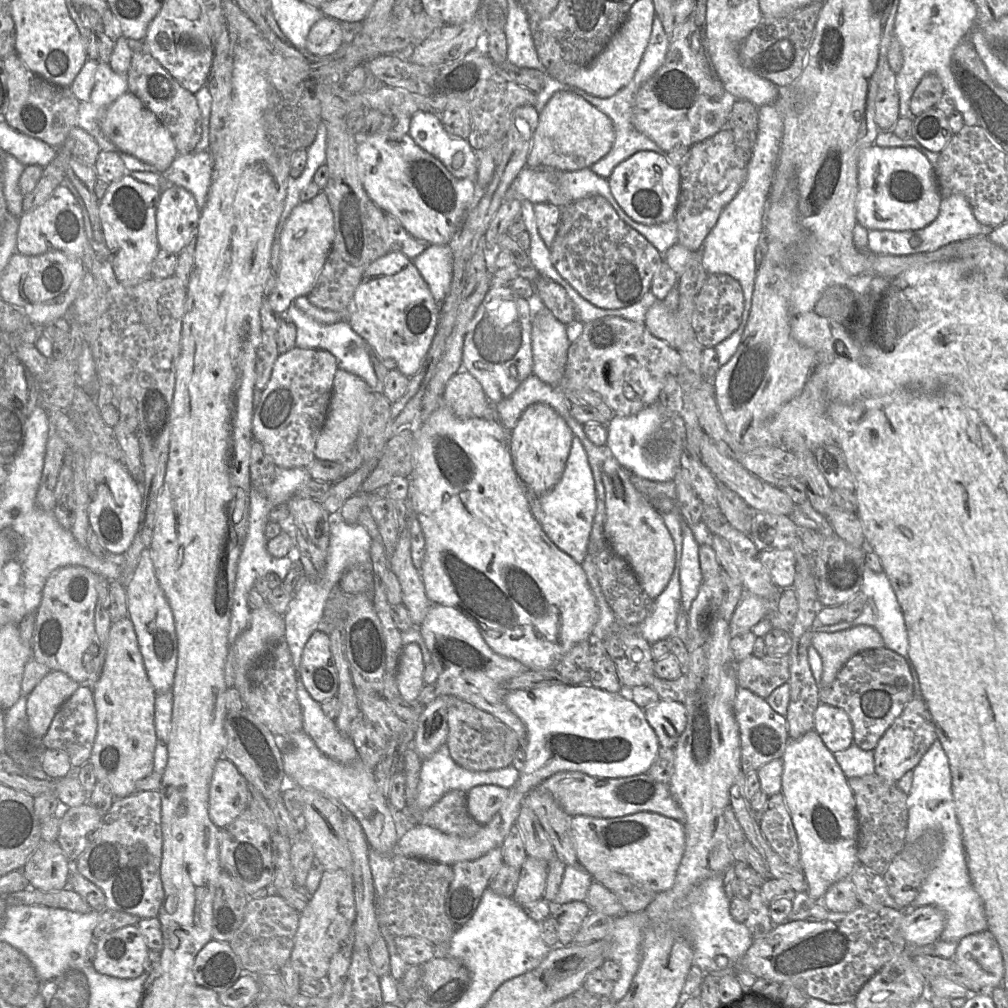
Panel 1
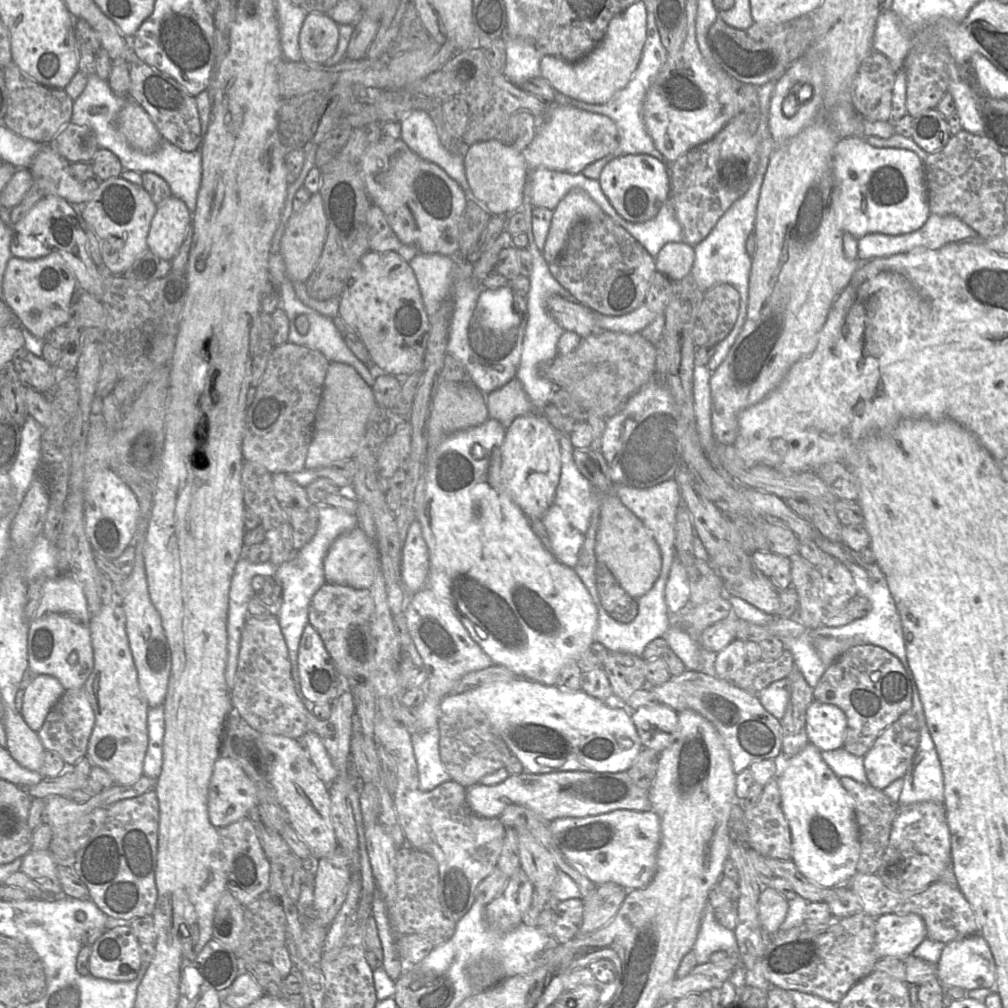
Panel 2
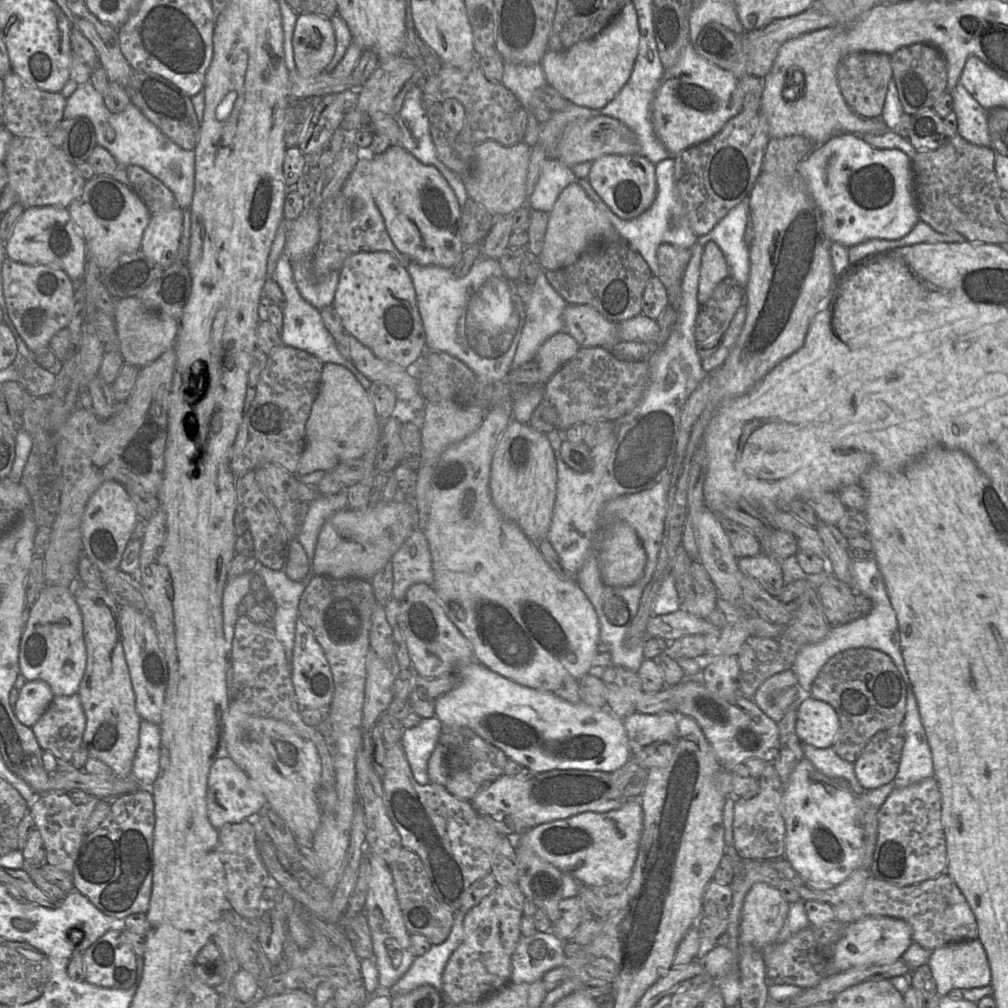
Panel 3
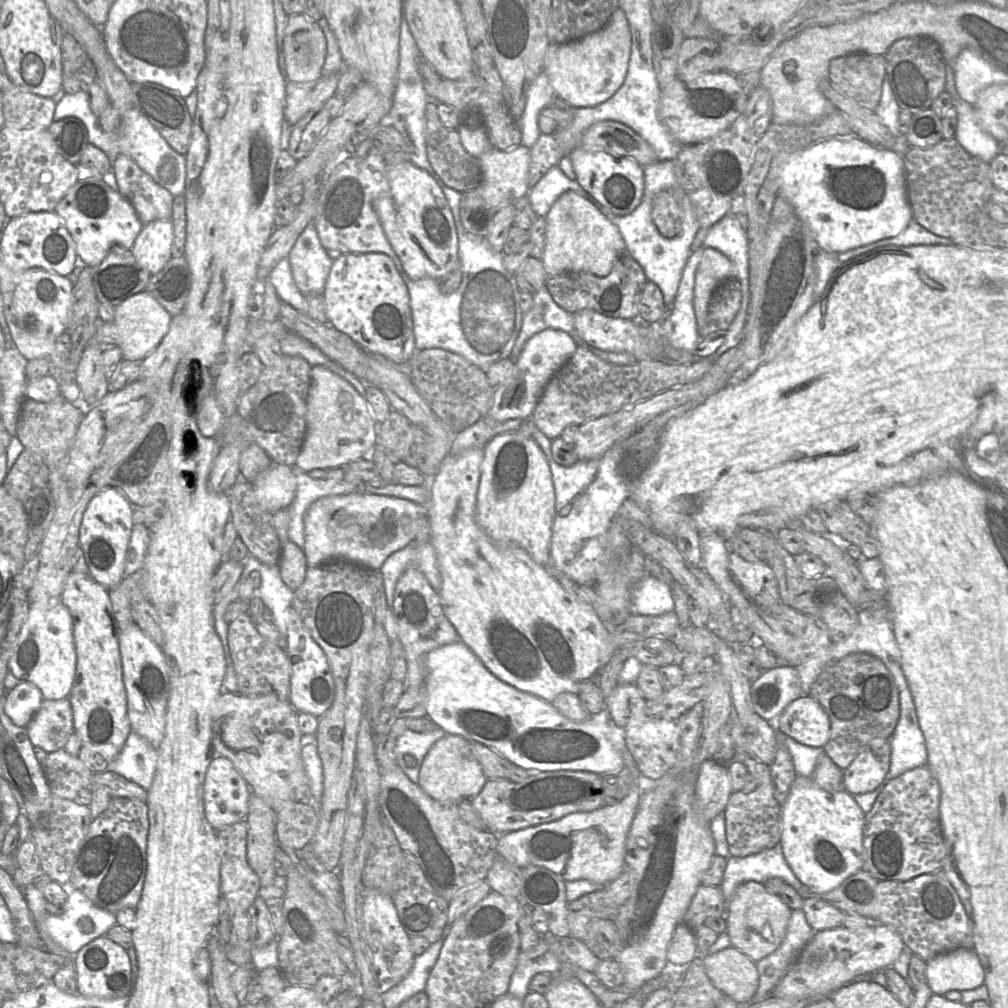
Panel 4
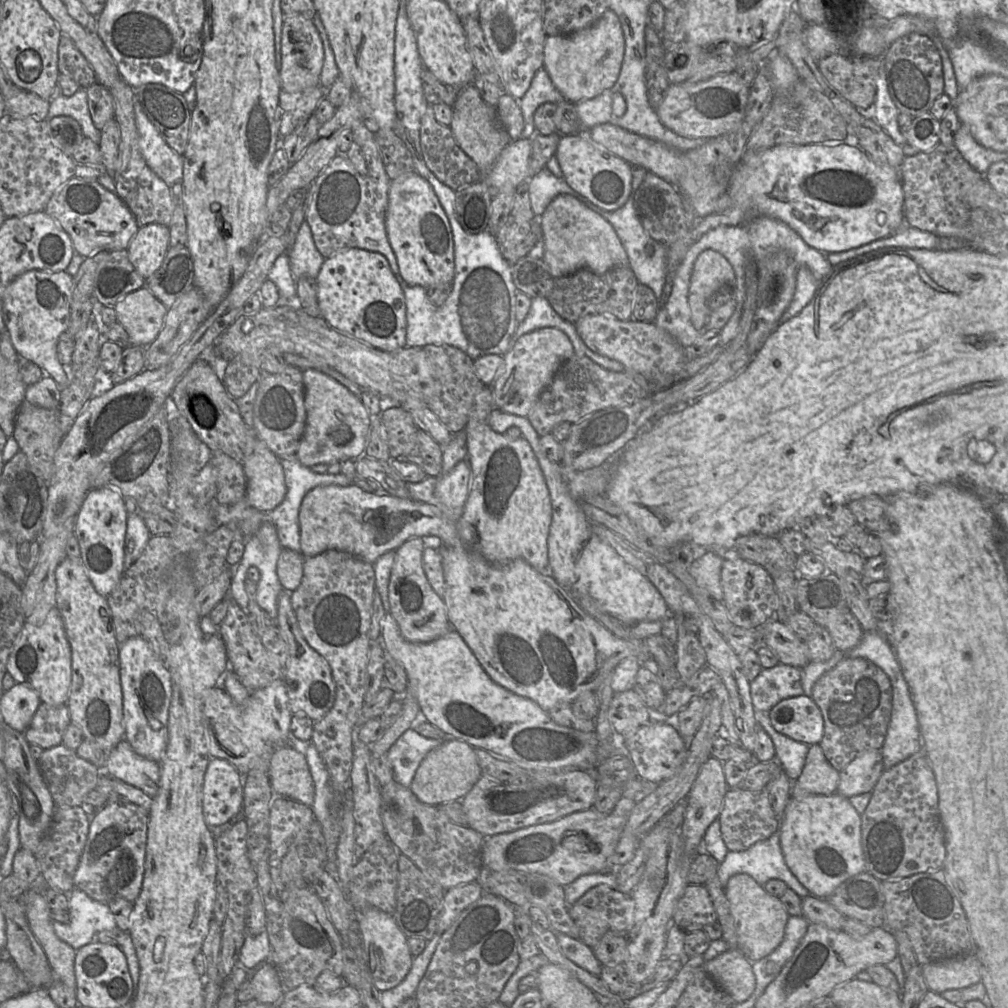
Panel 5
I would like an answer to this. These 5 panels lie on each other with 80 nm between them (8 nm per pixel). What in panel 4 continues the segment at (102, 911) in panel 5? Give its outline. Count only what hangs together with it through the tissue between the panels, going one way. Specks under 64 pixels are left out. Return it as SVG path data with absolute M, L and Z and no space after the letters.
M70 884L70 891L63 907L63 913L61 915L47 914L42 924L43 931L47 936L67 955L74 955L85 945L98 937L106 935L106 933L113 926L117 925L115 913L104 910L95 905L83 892L78 889L72 889Z

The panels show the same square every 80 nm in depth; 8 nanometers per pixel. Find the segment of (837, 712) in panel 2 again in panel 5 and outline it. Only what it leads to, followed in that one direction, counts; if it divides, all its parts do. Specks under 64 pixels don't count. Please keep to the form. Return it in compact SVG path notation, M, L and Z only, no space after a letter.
M805 694L779 701L768 712L773 728L781 734L808 745L819 744L824 719L811 696Z

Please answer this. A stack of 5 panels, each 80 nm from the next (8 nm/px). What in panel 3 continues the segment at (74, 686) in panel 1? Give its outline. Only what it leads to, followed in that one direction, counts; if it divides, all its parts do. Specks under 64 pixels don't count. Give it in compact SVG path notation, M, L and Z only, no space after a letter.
M31 680L19 691L19 697L12 707L18 720L32 727L41 717L54 697L49 684L43 680Z

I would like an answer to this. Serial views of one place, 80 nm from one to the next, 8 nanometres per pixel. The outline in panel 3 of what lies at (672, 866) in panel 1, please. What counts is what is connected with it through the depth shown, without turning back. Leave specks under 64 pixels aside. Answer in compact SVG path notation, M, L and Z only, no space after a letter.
M639 796L633 799L629 799L620 808L611 810L609 812L604 812L604 813L583 812L583 813L571 816L569 818L554 820L551 822L537 825L529 829L525 829L525 832L523 832L519 836L516 836L516 838L518 839L516 840L516 845L519 842L527 845L539 858L549 862L550 864L558 868L562 873L571 875L572 877L574 877L580 883L584 885L597 888L599 886L603 886L605 884L609 884L612 882L626 882L627 883L629 881L631 877L632 869L633 869L633 866L637 857L642 830L643 830L643 811L640 804L640 796Z

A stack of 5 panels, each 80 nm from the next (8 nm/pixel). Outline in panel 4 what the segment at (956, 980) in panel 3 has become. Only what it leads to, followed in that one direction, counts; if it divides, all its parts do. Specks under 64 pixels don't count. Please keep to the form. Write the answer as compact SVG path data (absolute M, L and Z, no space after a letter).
M954 949L941 953L926 963L926 983L932 992L944 995L951 990L965 991L984 984L985 972L973 949Z

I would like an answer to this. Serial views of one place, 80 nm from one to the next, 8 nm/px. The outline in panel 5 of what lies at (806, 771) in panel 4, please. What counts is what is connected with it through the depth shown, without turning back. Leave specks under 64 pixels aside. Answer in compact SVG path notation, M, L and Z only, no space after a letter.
M755 710L755 718L757 723L769 734L774 743L776 751L775 759L789 778L795 781L803 770L811 745L796 741L776 731L771 725L767 712Z

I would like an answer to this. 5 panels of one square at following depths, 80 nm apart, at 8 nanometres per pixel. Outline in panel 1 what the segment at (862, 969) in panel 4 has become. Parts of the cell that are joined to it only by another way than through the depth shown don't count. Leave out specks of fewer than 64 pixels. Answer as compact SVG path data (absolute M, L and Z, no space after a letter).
M934 905L907 908L901 924L901 932L908 945L933 945L941 936L945 913Z

